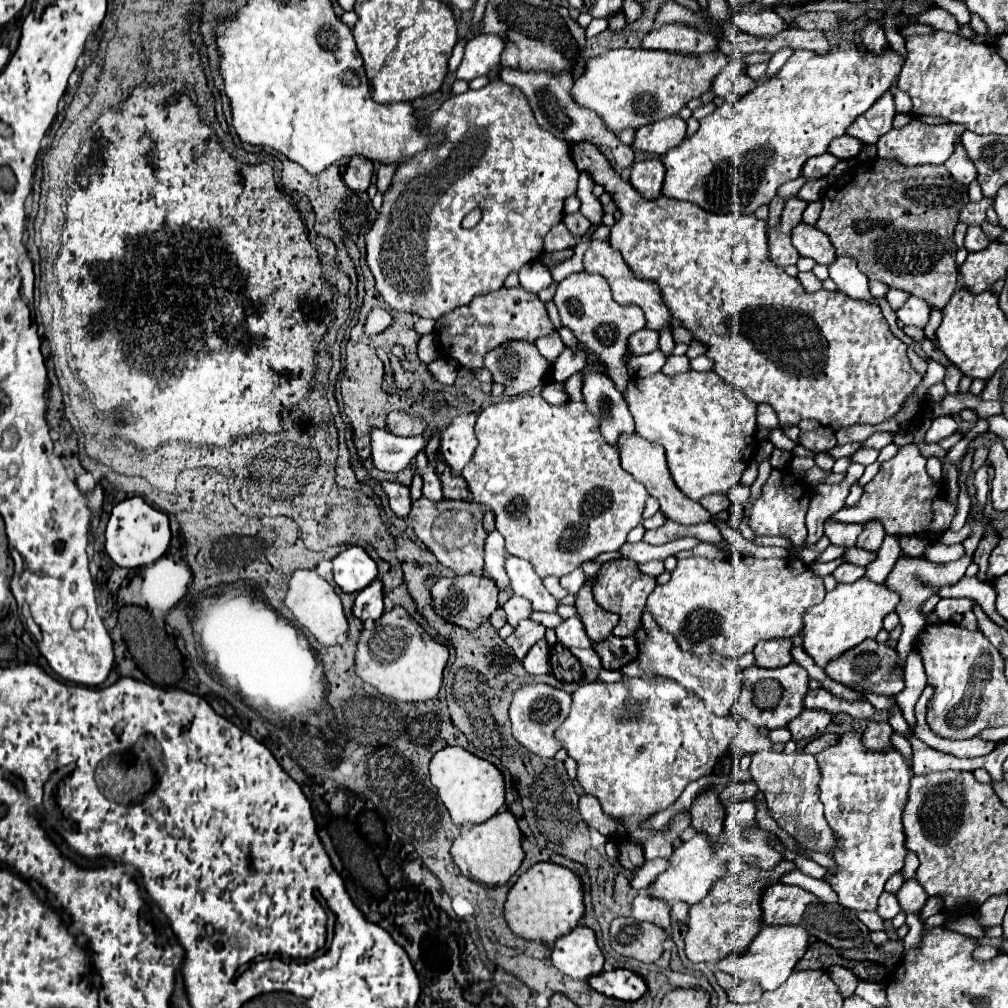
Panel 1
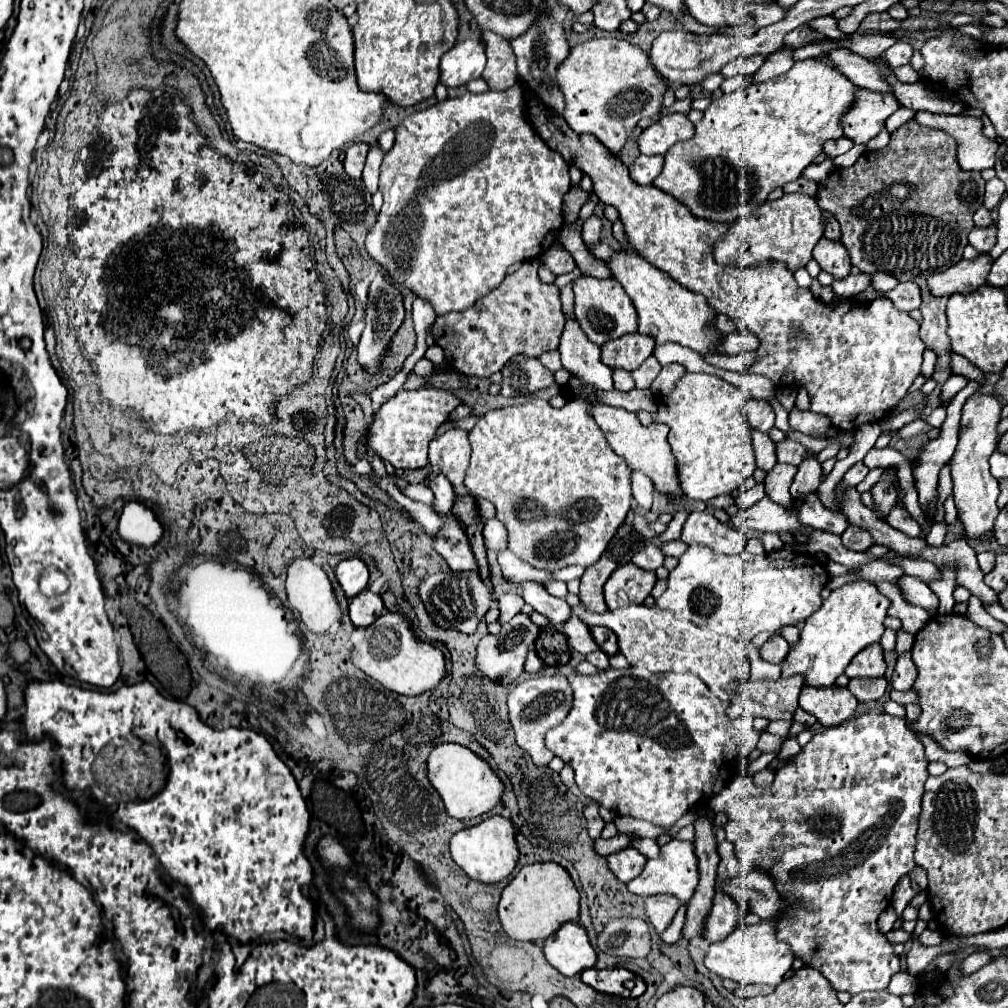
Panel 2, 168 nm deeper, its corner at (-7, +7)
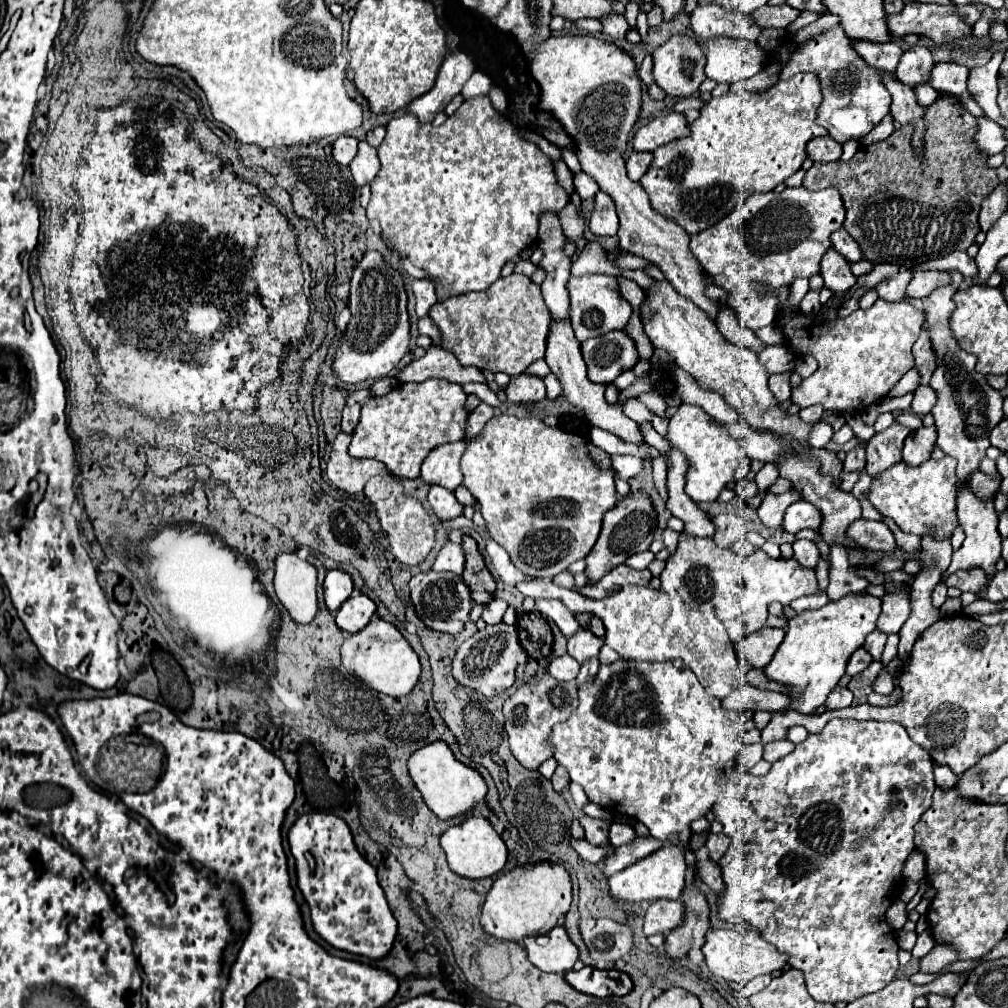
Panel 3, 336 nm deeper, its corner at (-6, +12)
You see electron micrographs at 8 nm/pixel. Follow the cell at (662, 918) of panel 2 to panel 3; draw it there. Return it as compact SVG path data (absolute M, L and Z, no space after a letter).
M653 900L645 914L645 936L657 934L657 932L669 934L673 928L681 924L681 920L683 920L683 904L679 900Z

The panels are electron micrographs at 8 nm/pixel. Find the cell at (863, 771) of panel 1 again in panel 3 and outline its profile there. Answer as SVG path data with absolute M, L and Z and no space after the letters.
M835 718L827 722L827 726L819 734L809 734L805 742L797 744L795 750L775 762L771 770L757 778L751 774L741 774L737 772L729 782L741 782L743 788L743 798L747 802L747 818L745 824L733 834L733 842L719 862L723 870L723 880L725 880L725 896L721 896L719 902L719 916L725 922L737 924L737 922L749 922L751 926L761 930L763 940L775 944L781 952L789 954L789 966L797 968L805 974L805 984L809 994L819 1000L819 1002L851 1002L863 994L877 992L883 988L887 982L891 982L899 970L897 962L897 940L895 940L895 930L887 924L885 912L899 892L899 886L903 884L903 864L907 856L915 850L913 846L913 834L915 834L915 824L919 822L921 814L931 806L931 792L935 790L935 780L933 780L933 760L927 750L923 750L919 744L915 744L907 730L899 722L879 722L879 720L855 720L855 718Z

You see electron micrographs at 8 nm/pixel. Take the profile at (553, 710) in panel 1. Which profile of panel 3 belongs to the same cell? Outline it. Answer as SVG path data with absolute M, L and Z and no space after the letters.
M539 672L533 676L531 682L525 682L519 686L505 702L503 702L503 714L505 714L505 730L509 734L509 746L513 756L531 770L537 770L545 760L553 756L551 746L547 744L547 736L551 734L551 726L557 722L567 720L577 704L577 684L575 682L563 682L553 678L549 672Z

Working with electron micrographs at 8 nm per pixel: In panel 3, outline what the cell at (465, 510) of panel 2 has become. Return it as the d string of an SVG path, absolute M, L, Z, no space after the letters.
M461 536L461 546L465 550L465 572L463 582L471 588L471 598L477 604L489 604L495 592L495 580L485 566L485 560L471 536Z

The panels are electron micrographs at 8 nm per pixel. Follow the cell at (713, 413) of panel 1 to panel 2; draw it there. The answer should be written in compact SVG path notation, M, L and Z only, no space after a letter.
M686 373L674 391L660 399L654 421L670 427L668 443L678 463L680 487L688 499L708 501L732 493L754 473L750 425L742 411L746 399L750 397L732 383L706 373Z

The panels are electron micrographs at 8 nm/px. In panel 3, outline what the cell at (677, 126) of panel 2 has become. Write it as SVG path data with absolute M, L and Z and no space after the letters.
M671 112L667 116L655 118L647 126L643 126L633 138L633 148L639 150L639 152L643 152L643 150L653 152L655 148L659 148L659 146L663 146L671 140L683 138L687 134L689 134L687 118L683 114Z

